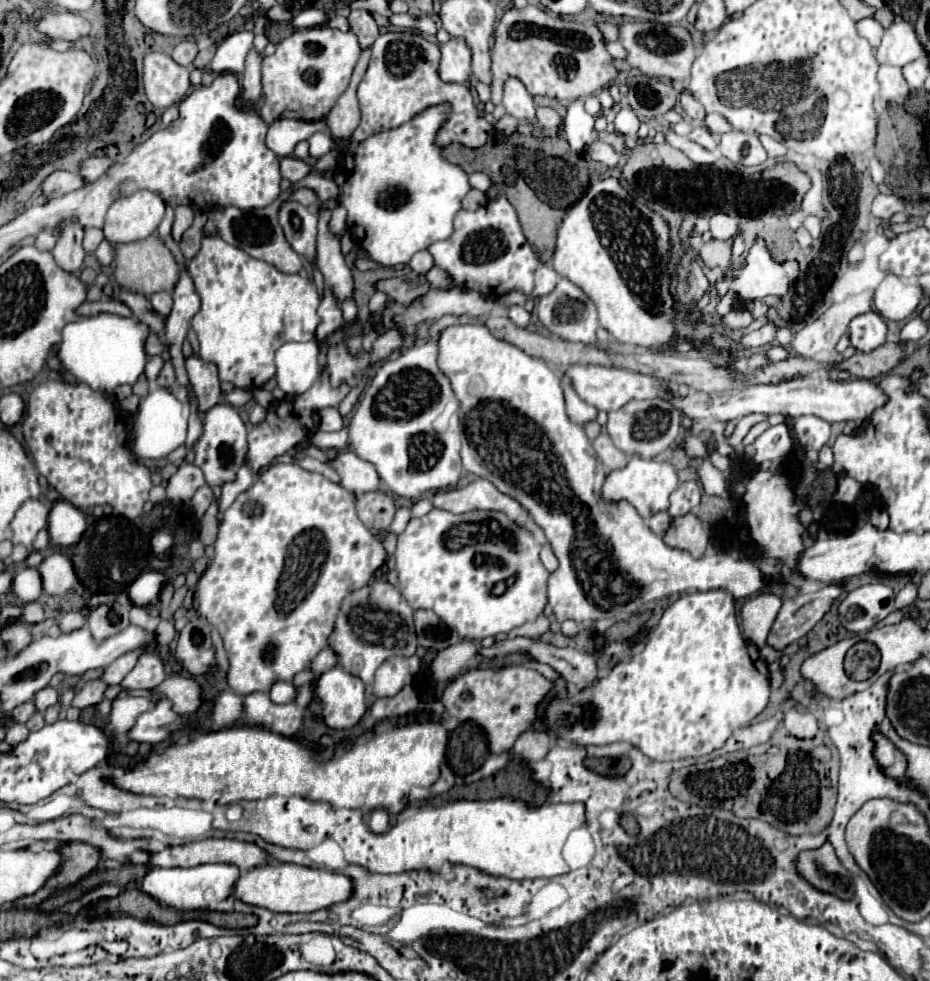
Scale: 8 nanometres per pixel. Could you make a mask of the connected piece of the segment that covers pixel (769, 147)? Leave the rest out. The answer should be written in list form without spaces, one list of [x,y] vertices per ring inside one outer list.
[[[762,136],[760,140],[762,140],[762,144],[764,144],[764,148],[766,148],[766,152],[768,152],[770,158],[782,158],[786,154],[786,148],[780,142],[772,140],[770,136]]]

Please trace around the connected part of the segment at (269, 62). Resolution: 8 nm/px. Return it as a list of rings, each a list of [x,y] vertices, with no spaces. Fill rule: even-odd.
[[[328,26],[296,30],[276,46],[272,56],[262,60],[264,104],[258,114],[266,124],[280,118],[296,118],[306,122],[322,120],[322,116],[332,110],[338,96],[348,88],[358,56],[360,46],[354,32],[340,32]]]

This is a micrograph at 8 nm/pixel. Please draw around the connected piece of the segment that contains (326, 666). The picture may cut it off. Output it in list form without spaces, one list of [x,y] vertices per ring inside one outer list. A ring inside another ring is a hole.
[[[324,648],[324,650],[310,662],[310,670],[312,670],[316,676],[320,676],[320,674],[326,672],[326,670],[330,670],[332,666],[336,666],[336,656],[334,656],[334,652],[332,652],[330,648]]]

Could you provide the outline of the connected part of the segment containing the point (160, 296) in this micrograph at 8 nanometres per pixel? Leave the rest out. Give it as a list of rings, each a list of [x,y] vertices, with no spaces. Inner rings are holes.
[[[170,292],[152,294],[152,296],[150,296],[150,304],[154,306],[154,310],[156,310],[160,316],[168,318],[168,314],[170,314],[170,310],[172,310],[172,294],[170,294]]]

